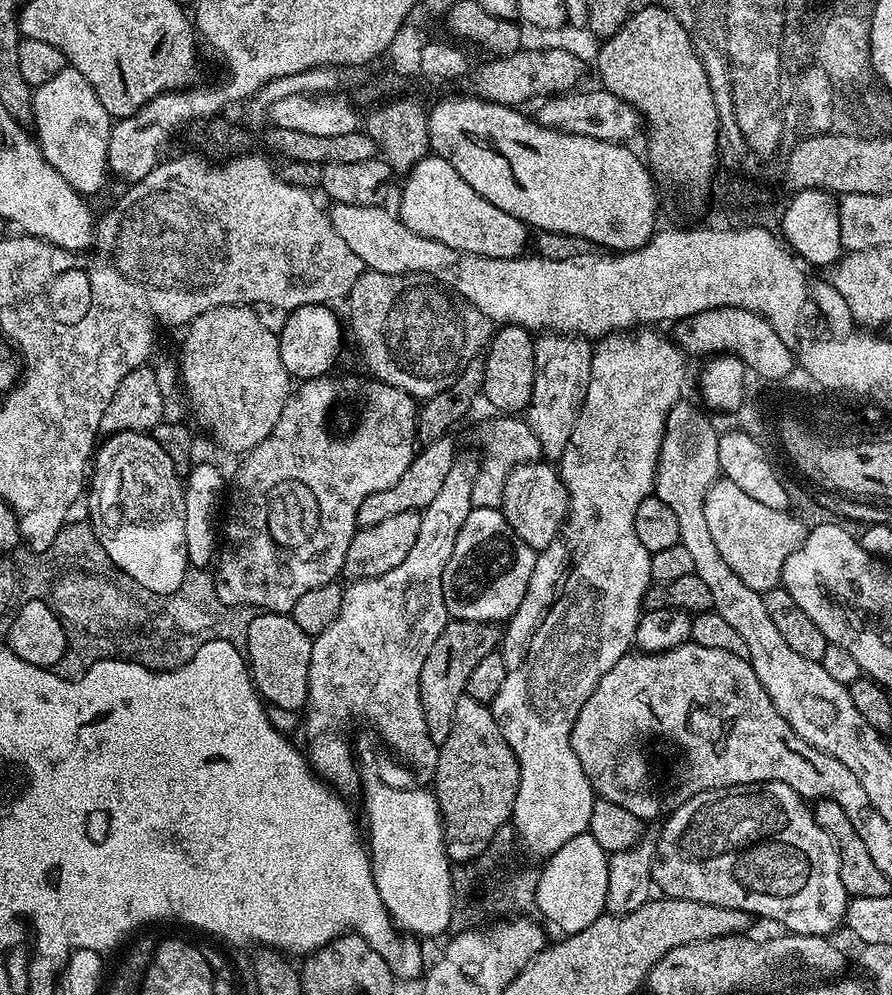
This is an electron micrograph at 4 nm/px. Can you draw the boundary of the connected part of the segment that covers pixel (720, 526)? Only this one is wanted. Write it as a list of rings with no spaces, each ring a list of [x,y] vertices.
[[[717,478],[706,494],[706,526],[710,526],[710,538],[722,554],[722,562],[750,586],[750,590],[761,594],[771,588],[781,587],[784,579],[784,563],[803,542],[806,524],[800,516],[791,511],[779,512],[754,502],[750,494],[734,486],[734,482]]]

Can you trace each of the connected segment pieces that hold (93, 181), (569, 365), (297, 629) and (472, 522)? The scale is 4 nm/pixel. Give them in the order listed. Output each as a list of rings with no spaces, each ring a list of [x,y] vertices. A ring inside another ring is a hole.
[[[66,66],[58,75],[50,78],[50,82],[34,89],[32,115],[34,125],[36,124],[34,136],[39,143],[40,153],[46,158],[46,162],[50,162],[50,166],[54,166],[54,170],[58,170],[58,174],[62,174],[62,178],[66,178],[66,182],[70,182],[70,186],[74,186],[76,192],[89,194],[88,192],[98,191],[103,186],[104,179],[109,179],[110,176],[108,143],[110,142],[114,120],[113,117],[109,116],[106,106],[102,106],[94,86],[90,86],[90,82],[86,82],[86,78],[82,78],[82,74],[78,74],[76,68]]]
[[[543,333],[533,344],[536,369],[534,390],[530,394],[526,419],[538,438],[541,453],[549,461],[556,462],[566,450],[566,442],[570,442],[574,421],[578,418],[582,402],[586,398],[586,386],[590,386],[592,360],[584,360],[584,356],[592,356],[593,345],[583,336],[565,333]]]
[[[261,611],[259,614],[253,615],[252,621],[249,624],[248,630],[248,647],[252,649],[250,656],[247,659],[248,671],[252,674],[252,683],[256,686],[256,691],[260,693],[261,697],[272,708],[281,708],[282,710],[290,710],[294,713],[299,713],[301,709],[307,705],[308,702],[308,679],[310,678],[310,654],[312,653],[313,637],[308,636],[303,630],[302,626],[298,626],[298,622],[292,620],[291,615],[282,612],[265,612]]]
[[[473,508],[466,522],[462,522],[454,554],[450,554],[450,562],[442,570],[442,598],[449,617],[494,625],[511,620],[518,606],[522,606],[537,555],[537,549],[526,546],[514,534],[500,508]]]

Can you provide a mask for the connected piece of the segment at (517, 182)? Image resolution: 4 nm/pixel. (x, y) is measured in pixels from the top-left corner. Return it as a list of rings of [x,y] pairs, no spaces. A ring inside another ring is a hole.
[[[471,94],[440,100],[428,112],[429,149],[446,158],[482,198],[494,202],[498,210],[514,214],[529,229],[574,234],[586,238],[593,246],[601,244],[604,247],[601,249],[616,252],[632,252],[642,247],[658,228],[657,185],[647,163],[641,157],[639,160],[627,143],[611,144],[598,138],[562,134],[520,112],[523,111],[506,104],[492,104]]]

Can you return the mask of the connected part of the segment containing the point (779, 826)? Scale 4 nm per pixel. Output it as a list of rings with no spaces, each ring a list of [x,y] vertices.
[[[758,782],[699,792],[672,809],[663,824],[656,841],[652,879],[665,897],[737,908],[788,924],[787,931],[798,935],[831,937],[832,931],[844,924],[850,897],[846,886],[842,886],[836,843],[818,826],[804,797],[790,790],[790,786],[782,782]]]

